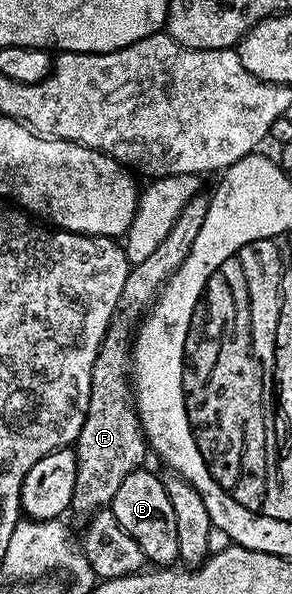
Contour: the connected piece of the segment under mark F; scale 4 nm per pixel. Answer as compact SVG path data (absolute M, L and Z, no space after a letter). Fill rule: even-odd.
M204 193L191 199L186 209L182 209L170 233L158 245L158 249L154 249L154 253L150 253L146 261L135 264L128 272L126 285L122 285L122 297L118 297L116 312L112 315L92 370L86 421L82 421L82 433L78 433L74 444L76 476L71 510L84 515L83 517L107 508L114 493L118 493L122 481L126 481L126 477L130 477L130 473L143 464L140 462L143 461L144 454L149 454L150 448L144 438L144 431L140 428L140 414L136 412L134 383L130 378L132 344L144 316L151 311L160 291L168 284L168 278L180 268L186 257L190 257L190 249L194 249L194 241L202 229L202 221L206 221L208 200L209 196Z

